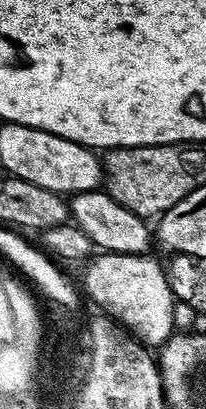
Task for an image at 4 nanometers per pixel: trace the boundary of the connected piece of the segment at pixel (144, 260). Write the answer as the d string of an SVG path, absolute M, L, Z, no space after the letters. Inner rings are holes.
M101 252L100 254L94 255L92 259L84 265L85 268L85 288L83 284L83 292L86 297L89 296L94 300L95 303L101 307L102 313L108 314L112 319L116 320L118 324L124 326L132 335L136 336L142 344L146 346L160 346L169 339L170 336L174 335L175 327L173 328L173 304L175 305L175 297L172 292L172 288L169 285L169 279L166 276L166 269L163 264L160 264L157 260L152 260L152 255L142 254L136 256L135 254L119 254L118 252Z

